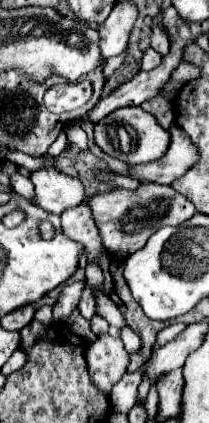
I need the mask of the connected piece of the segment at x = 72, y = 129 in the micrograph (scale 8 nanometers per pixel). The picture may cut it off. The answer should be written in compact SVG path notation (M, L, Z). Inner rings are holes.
M71 124L71 126L67 128L67 138L69 138L77 148L81 148L81 150L87 148L87 134L85 134L85 130L83 130L81 126Z

